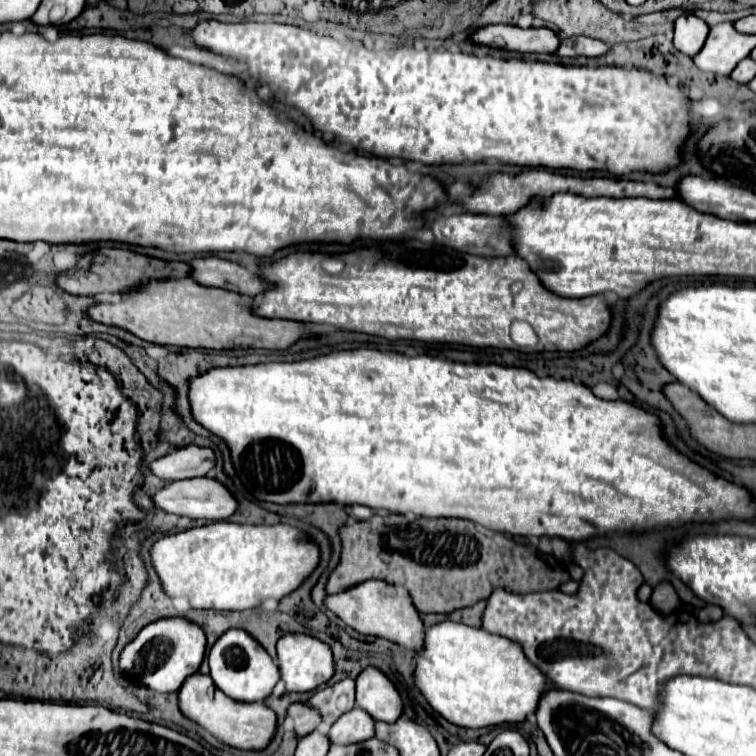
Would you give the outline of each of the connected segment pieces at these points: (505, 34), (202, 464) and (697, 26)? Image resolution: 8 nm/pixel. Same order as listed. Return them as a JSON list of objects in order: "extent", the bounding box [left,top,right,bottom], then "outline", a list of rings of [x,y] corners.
[{"extent":[469,25,559,53],"outline":[[[485,25],[469,35],[475,45],[517,53],[555,53],[559,37],[551,29],[521,29],[515,25]]]},{"extent":[151,447,215,481],"outline":[[[181,447],[151,463],[151,471],[167,481],[205,477],[215,467],[215,455],[207,447]]]},{"extent":[673,13,709,57],"outline":[[[685,13],[685,15],[677,17],[677,21],[675,21],[673,43],[681,53],[695,57],[701,51],[705,39],[707,39],[707,33],[709,33],[709,27],[705,25],[705,21],[701,21],[693,13]]]}]

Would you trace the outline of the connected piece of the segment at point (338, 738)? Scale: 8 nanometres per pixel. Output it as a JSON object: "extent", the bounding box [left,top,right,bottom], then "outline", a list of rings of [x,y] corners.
{"extent":[329,707,375,745],"outline":[[[355,707],[347,711],[343,717],[339,717],[329,731],[331,743],[339,743],[339,745],[367,741],[373,735],[375,735],[375,721],[361,707]]]}

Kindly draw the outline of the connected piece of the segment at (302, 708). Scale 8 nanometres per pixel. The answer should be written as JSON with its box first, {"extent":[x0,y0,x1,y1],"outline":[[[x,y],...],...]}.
{"extent":[289,703,321,737],"outline":[[[293,703],[289,707],[289,715],[293,717],[295,721],[295,731],[299,737],[305,737],[309,735],[311,731],[317,729],[317,725],[321,723],[321,715],[315,711],[315,709],[309,709],[307,705],[303,703]]]}

